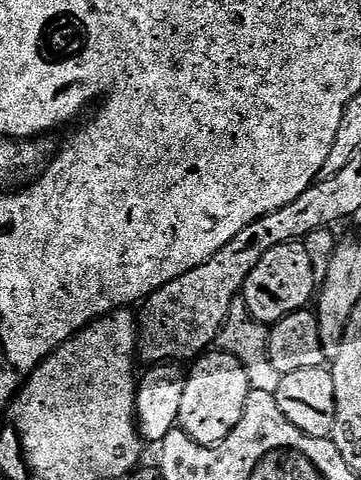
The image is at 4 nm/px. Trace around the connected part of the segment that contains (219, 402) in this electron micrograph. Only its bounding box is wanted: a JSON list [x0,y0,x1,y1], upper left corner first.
[179,351,250,445]

